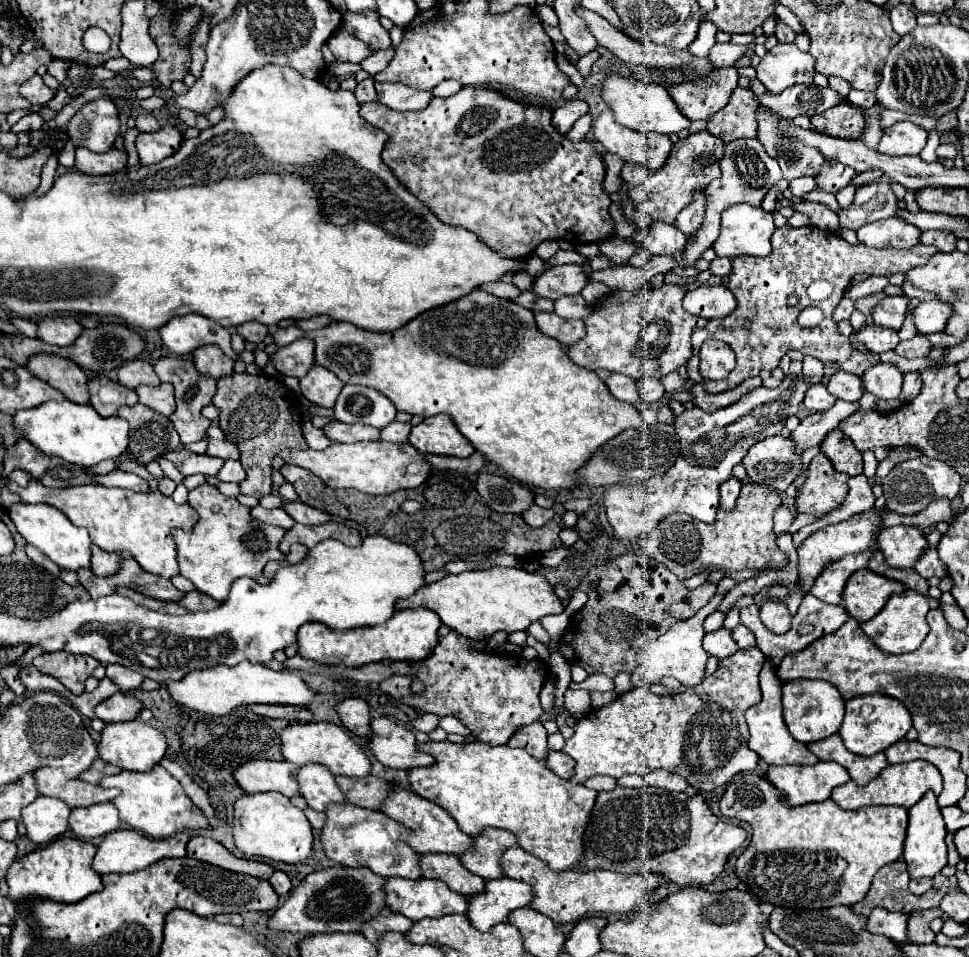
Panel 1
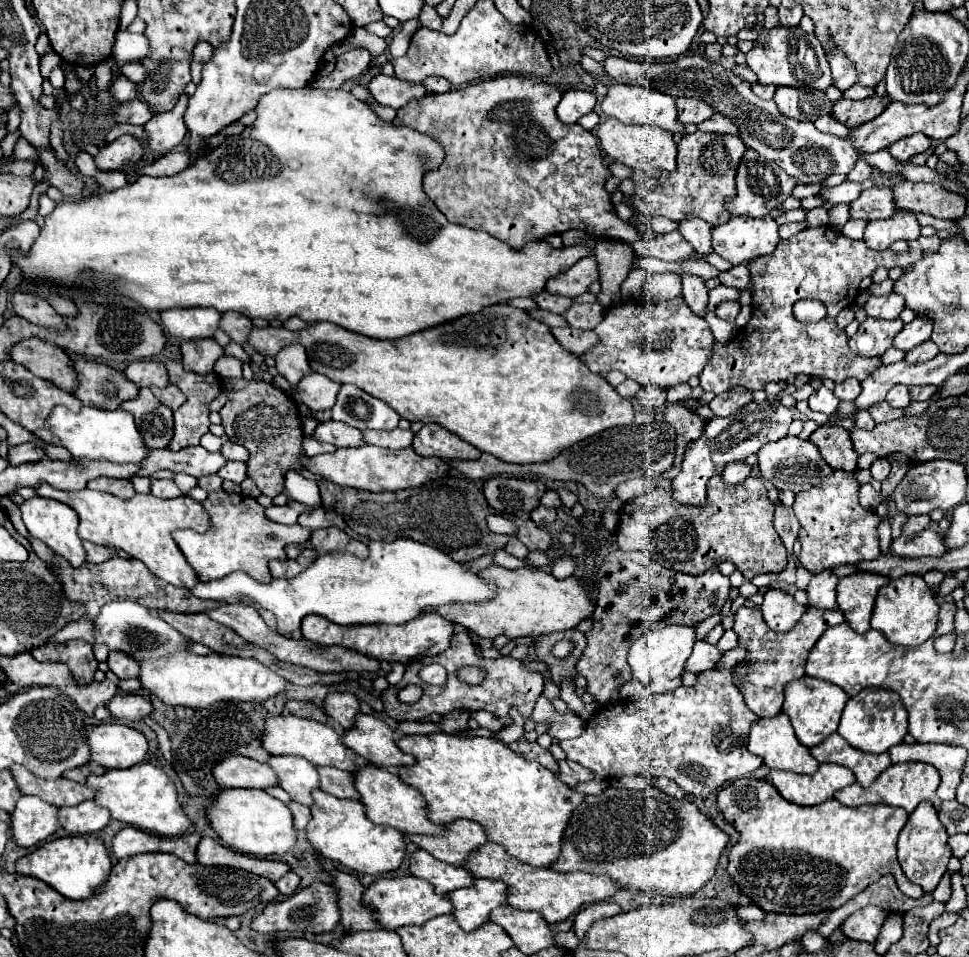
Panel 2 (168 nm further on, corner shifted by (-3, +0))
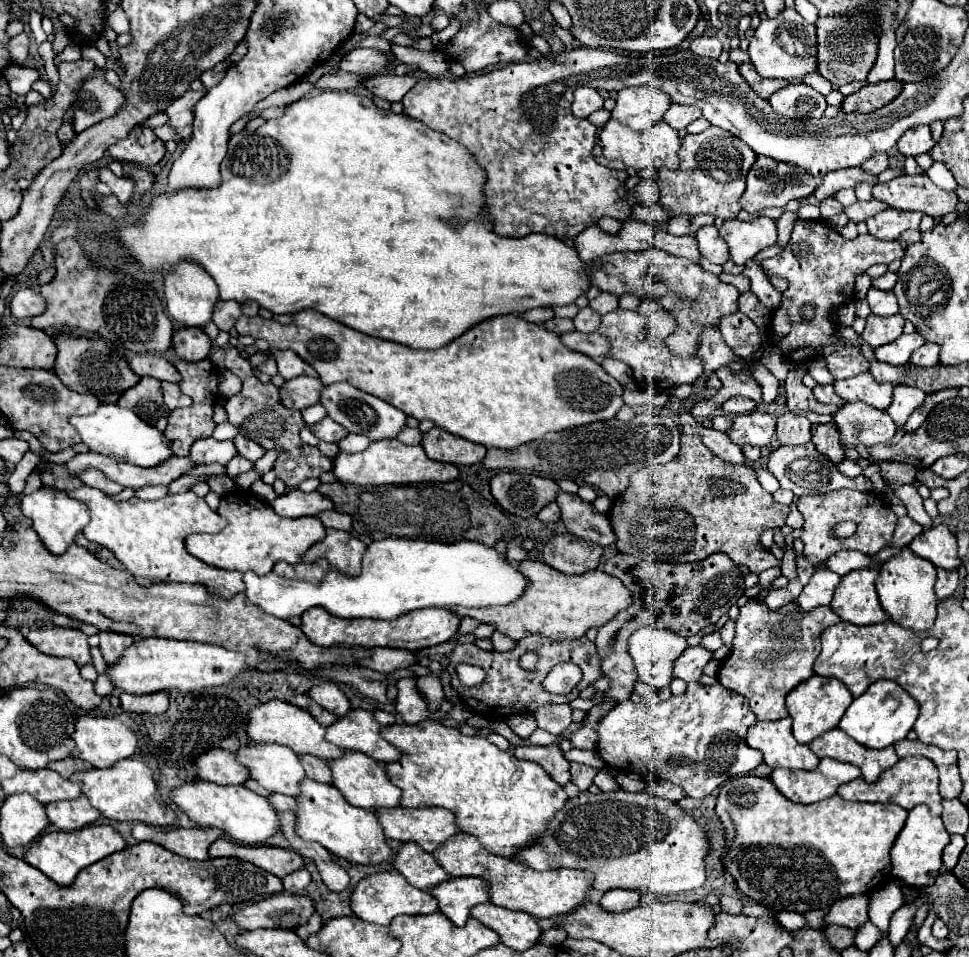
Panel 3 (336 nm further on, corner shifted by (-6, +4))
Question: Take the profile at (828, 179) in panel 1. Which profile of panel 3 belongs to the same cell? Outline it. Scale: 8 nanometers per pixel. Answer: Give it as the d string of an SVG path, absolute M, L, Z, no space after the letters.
M876 152L872 154L872 158L868 158L868 162L862 164L864 170L868 170L870 174L880 174L888 168L888 154L886 152Z

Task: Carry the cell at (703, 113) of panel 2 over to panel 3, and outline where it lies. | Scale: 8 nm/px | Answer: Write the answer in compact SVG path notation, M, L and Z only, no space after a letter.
M672 104L666 114L664 120L674 128L674 130L682 130L686 128L690 122L694 122L696 118L700 118L700 110L696 110L696 106L680 106L680 104Z

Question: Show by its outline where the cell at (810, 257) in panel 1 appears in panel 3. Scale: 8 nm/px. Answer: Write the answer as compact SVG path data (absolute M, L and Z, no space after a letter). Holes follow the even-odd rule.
M798 218L794 222L792 238L788 246L782 250L782 254L768 258L760 264L768 276L780 276L790 282L788 290L782 294L780 308L772 312L770 338L774 346L780 348L790 362L802 362L802 360L808 362L818 354L824 356L834 380L868 372L866 358L858 352L858 348L842 342L842 338L836 334L836 326L826 318L826 314L828 310L834 310L832 306L840 306L854 298L856 274L866 272L872 264L890 264L896 258L900 260L904 258L904 248L898 240L886 242L870 234L858 236L856 240L846 240L826 222ZM804 304L814 306L814 318L810 322L802 318Z

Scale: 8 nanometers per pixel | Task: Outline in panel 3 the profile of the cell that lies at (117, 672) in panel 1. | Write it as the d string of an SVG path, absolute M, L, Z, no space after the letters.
M100 632L100 652L108 664L114 664L120 654L134 642L128 634L116 634L116 632Z

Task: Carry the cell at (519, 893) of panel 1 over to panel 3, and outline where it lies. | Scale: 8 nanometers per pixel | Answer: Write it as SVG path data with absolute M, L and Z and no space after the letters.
M454 878L440 886L432 886L430 894L436 896L440 912L454 924L464 926L468 912L482 902L488 902L488 884L480 878Z

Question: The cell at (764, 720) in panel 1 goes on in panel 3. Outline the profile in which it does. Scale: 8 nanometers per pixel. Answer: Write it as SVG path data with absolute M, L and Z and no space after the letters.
M792 718L774 722L756 722L748 732L746 744L764 754L764 762L770 768L790 770L814 770L818 756L806 746L798 744L792 736Z

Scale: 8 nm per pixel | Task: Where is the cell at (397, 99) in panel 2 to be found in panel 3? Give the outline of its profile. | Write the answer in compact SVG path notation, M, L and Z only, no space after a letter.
M378 74L378 76L366 76L362 78L362 84L366 90L370 90L374 96L386 98L390 102L398 102L406 96L408 90L414 88L418 78L414 76L396 76L396 74Z

